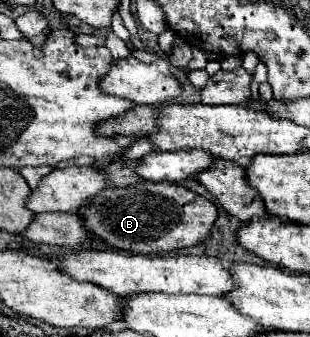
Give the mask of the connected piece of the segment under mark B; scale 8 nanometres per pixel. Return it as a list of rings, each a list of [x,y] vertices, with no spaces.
[[[141,181],[133,187],[107,187],[81,211],[85,227],[117,249],[153,255],[195,247],[211,237],[219,217],[217,205],[175,183]]]

